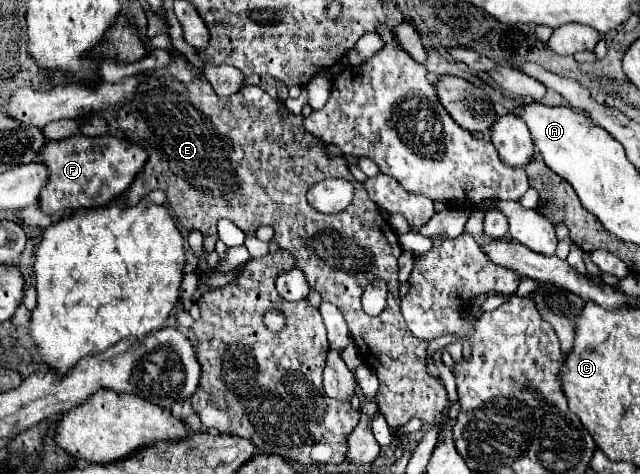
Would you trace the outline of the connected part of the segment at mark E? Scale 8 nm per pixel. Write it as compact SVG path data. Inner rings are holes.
M173 56L173 64L169 68L163 68L155 74L155 78L149 78L137 88L133 100L119 110L117 122L133 144L139 144L149 152L145 168L135 178L133 186L121 196L127 200L127 204L135 206L151 190L165 190L167 206L173 210L179 224L185 230L199 230L203 234L207 252L215 250L217 222L221 218L231 220L247 236L255 236L255 230L259 226L271 226L275 230L277 244L293 254L293 266L305 274L309 288L317 290L323 302L335 304L345 316L351 338L355 340L363 362L375 370L379 378L377 402L387 424L391 428L405 426L413 416L421 418L425 426L437 422L449 404L449 398L443 382L427 372L427 342L421 342L409 334L399 308L385 308L385 312L379 316L367 316L361 308L363 288L373 278L385 278L389 288L387 302L399 302L397 260L403 254L399 238L395 230L383 220L377 204L367 196L363 184L357 184L359 192L355 192L353 202L341 214L317 214L305 202L305 194L315 182L327 178L353 180L353 174L345 156L329 156L327 146L321 142L321 138L311 134L311 144L301 144L307 134L303 128L303 116L291 114L283 102L271 98L257 86L251 86L247 92L239 90L235 94L235 106L229 106L229 100L219 98L213 92L211 84L205 82L199 72L193 72L193 68L189 68L189 62L183 56Z

